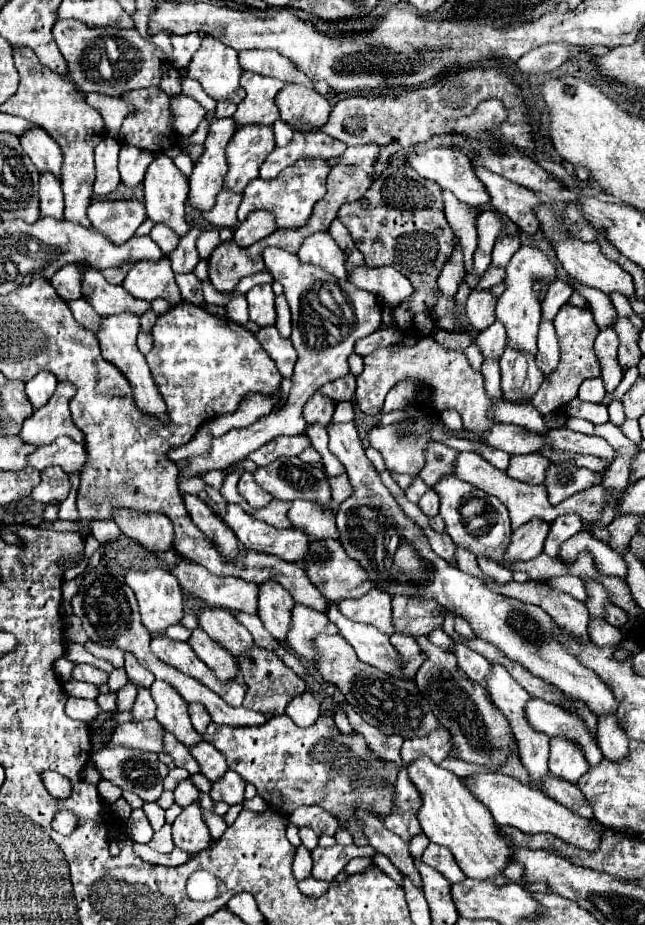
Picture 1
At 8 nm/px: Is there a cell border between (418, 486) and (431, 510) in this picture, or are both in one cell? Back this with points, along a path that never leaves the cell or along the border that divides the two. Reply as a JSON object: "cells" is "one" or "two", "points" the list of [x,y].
{"cells":"two","points":[[417,504],[420,501],[420,498],[422,498],[422,496],[430,488]]}

